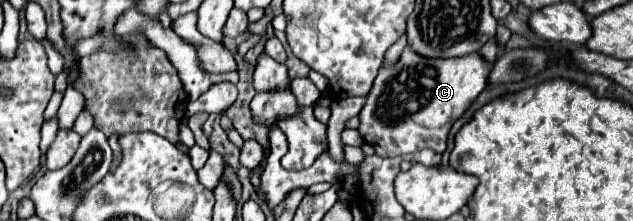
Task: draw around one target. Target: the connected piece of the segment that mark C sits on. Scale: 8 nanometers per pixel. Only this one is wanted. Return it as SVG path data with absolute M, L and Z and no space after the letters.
M406 47L396 65L380 69L360 111L360 135L376 149L378 157L398 157L422 149L444 153L454 121L484 91L490 67L480 53L460 59L426 59Z

